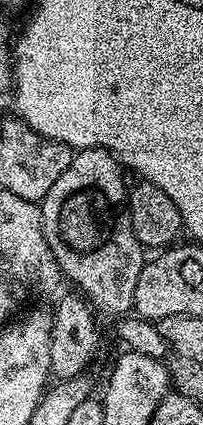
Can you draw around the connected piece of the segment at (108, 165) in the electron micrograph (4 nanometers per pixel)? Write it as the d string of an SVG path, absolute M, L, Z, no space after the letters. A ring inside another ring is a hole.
M100 147L82 148L72 156L65 173L57 179L56 184L40 202L43 232L53 249L60 272L78 286L76 288L100 316L123 317L134 308L137 280L147 260L145 249L133 233L127 203L129 189L123 175L125 173L119 160L110 151Z

